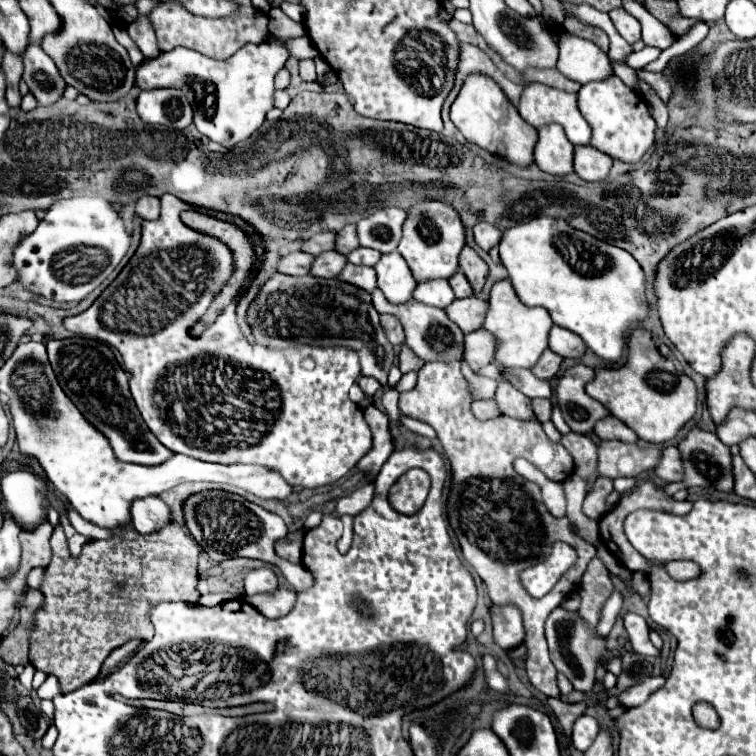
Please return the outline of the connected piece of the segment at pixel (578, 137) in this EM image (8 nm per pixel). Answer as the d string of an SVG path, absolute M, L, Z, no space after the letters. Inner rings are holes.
M529 84L529 86L525 86L525 90L521 94L519 114L525 122L529 122L535 128L541 128L541 126L551 124L551 122L561 124L569 142L575 144L575 146L589 144L589 140L591 140L591 128L577 108L577 94L569 94L569 92L563 92L563 90L545 86L545 84Z

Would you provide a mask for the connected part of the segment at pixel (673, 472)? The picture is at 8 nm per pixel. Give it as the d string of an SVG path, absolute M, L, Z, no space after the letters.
M675 446L661 450L661 460L655 466L655 474L663 482L679 482L683 478L683 466L681 466L681 454L677 454Z

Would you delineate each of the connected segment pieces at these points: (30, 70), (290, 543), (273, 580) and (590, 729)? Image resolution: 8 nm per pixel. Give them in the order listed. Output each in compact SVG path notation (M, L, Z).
M29 44L29 50L25 50L23 64L25 84L29 86L29 92L37 98L39 106L55 104L67 88L55 62L41 50L39 44Z
M297 538L297 540L281 540L275 544L275 550L281 558L287 558L291 562L301 562L301 550L303 550L303 538Z
M259 568L259 570L249 570L245 574L245 592L247 594L261 594L261 592L271 592L277 588L277 576L269 568Z
M579 716L573 724L573 732L571 732L571 740L573 740L573 746L579 750L579 752L585 752L589 748L589 744L593 744L593 738L597 736L599 732L599 724L593 716Z

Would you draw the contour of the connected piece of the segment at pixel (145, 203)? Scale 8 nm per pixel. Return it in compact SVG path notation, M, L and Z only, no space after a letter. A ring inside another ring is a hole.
M143 196L137 200L137 216L143 220L157 220L159 218L159 198Z

